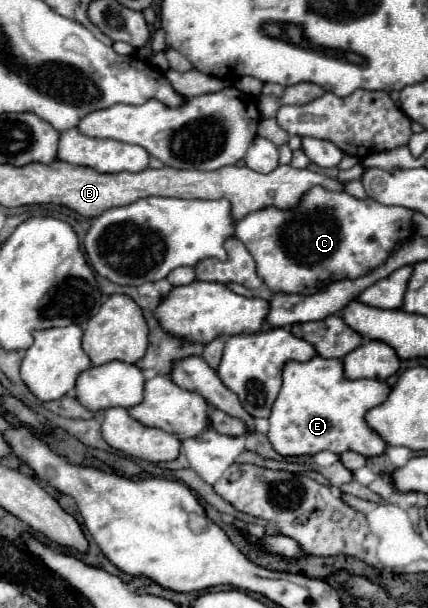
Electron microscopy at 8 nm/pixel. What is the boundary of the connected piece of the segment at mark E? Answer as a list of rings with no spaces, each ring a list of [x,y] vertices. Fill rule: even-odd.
[[[314,356],[308,362],[288,362],[282,378],[282,390],[268,418],[268,438],[278,454],[302,456],[318,454],[320,450],[330,450],[336,454],[352,450],[366,458],[384,454],[388,444],[366,424],[364,414],[388,398],[390,386],[386,382],[348,380],[344,376],[342,360],[326,360],[320,356]]]

